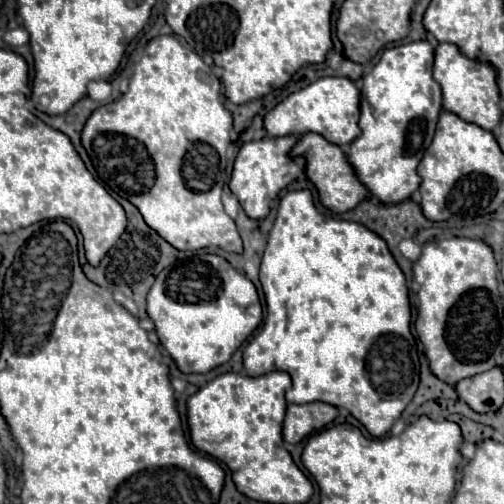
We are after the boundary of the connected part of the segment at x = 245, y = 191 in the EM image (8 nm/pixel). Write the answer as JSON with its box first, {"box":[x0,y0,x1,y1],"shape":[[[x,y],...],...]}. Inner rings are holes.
{"box":[229,135,305,219],"shape":[[[287,135],[287,137],[265,137],[261,141],[249,141],[241,145],[237,159],[235,159],[229,187],[249,217],[253,219],[267,217],[271,197],[277,197],[281,187],[287,187],[295,177],[303,173],[305,159],[289,157],[295,143],[297,143],[297,137]]]}

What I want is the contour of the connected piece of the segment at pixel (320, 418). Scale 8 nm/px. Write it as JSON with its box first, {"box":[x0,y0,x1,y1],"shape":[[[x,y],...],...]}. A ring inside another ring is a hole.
{"box":[283,403,339,443],"shape":[[[305,403],[305,405],[289,405],[283,437],[287,443],[301,443],[305,437],[325,429],[339,415],[337,407],[329,403]]]}

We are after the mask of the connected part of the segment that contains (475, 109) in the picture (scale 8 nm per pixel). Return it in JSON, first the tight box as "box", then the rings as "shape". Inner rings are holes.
{"box":[435,43,501,131],"shape":[[[439,43],[435,49],[435,79],[443,89],[443,107],[469,123],[477,123],[479,127],[493,131],[501,123],[501,95],[497,87],[497,69],[483,59],[465,57],[457,45]]]}

